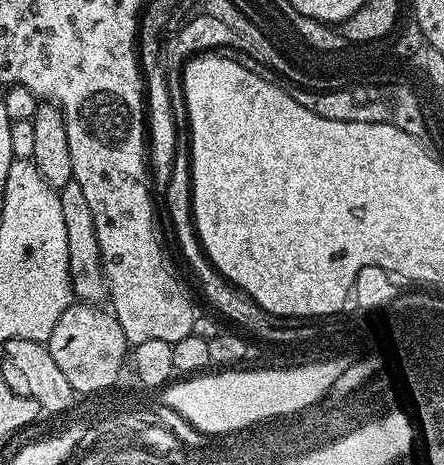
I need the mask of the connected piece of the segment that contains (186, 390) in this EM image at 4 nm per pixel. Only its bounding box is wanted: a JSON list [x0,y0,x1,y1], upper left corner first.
[169,358,348,430]

